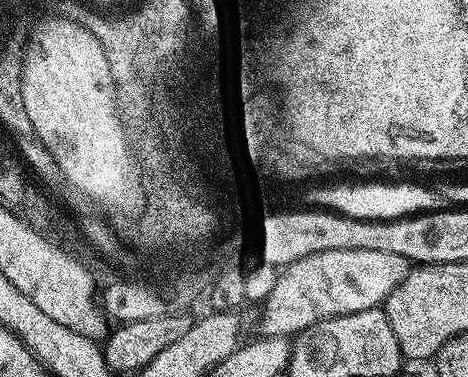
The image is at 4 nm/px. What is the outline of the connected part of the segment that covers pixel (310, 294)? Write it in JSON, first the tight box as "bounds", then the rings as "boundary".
{"bounds":[261,249,411,337],"boundary":[[[332,249],[301,259],[279,274],[276,289],[261,304],[266,314],[261,334],[293,337],[322,319],[382,307],[411,270],[410,260],[400,253],[376,253],[376,249]]]}

